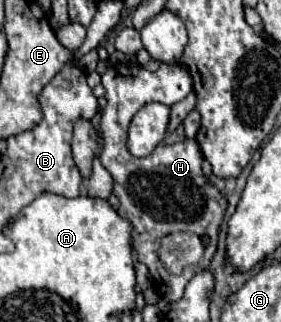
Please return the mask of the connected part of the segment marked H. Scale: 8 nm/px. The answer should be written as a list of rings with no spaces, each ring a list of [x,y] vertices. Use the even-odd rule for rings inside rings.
[[[161,63],[157,71],[147,71],[145,67],[129,65],[109,67],[101,75],[101,85],[105,87],[107,107],[101,117],[103,147],[99,159],[115,181],[113,193],[121,203],[119,215],[131,223],[131,237],[137,259],[149,267],[153,285],[159,295],[165,301],[173,303],[181,299],[187,279],[183,279],[183,273],[171,275],[169,271],[165,271],[157,255],[159,241],[175,231],[193,231],[203,239],[209,261],[217,249],[217,231],[227,209],[227,201],[219,193],[219,189],[211,185],[203,175],[203,155],[195,139],[185,139],[177,143],[177,147],[155,147],[155,151],[147,157],[131,157],[125,147],[125,127],[129,127],[129,119],[145,103],[159,101],[171,106],[183,101],[193,91],[193,81],[189,79],[189,71],[185,71],[183,67]]]

